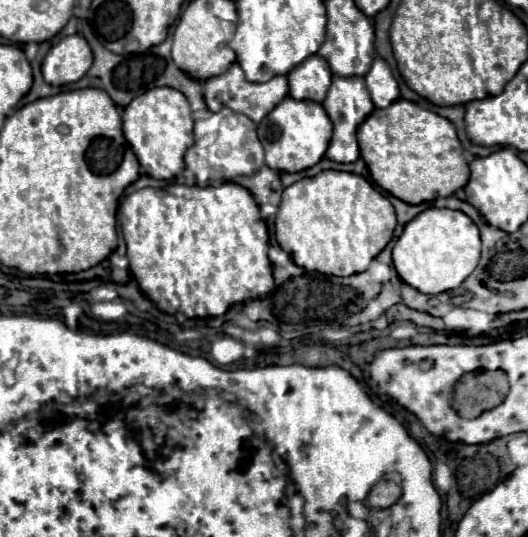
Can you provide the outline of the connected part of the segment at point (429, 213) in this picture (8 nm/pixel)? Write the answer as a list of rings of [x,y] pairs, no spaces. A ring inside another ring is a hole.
[[[425,209],[405,225],[403,235],[393,247],[393,267],[401,281],[425,295],[457,289],[477,267],[481,239],[475,223],[461,211]]]

